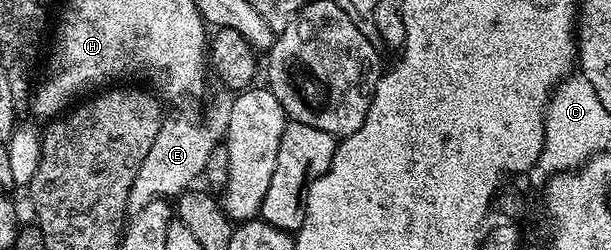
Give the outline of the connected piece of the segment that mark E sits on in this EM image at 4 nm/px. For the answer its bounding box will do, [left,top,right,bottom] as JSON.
[126,90,234,212]

